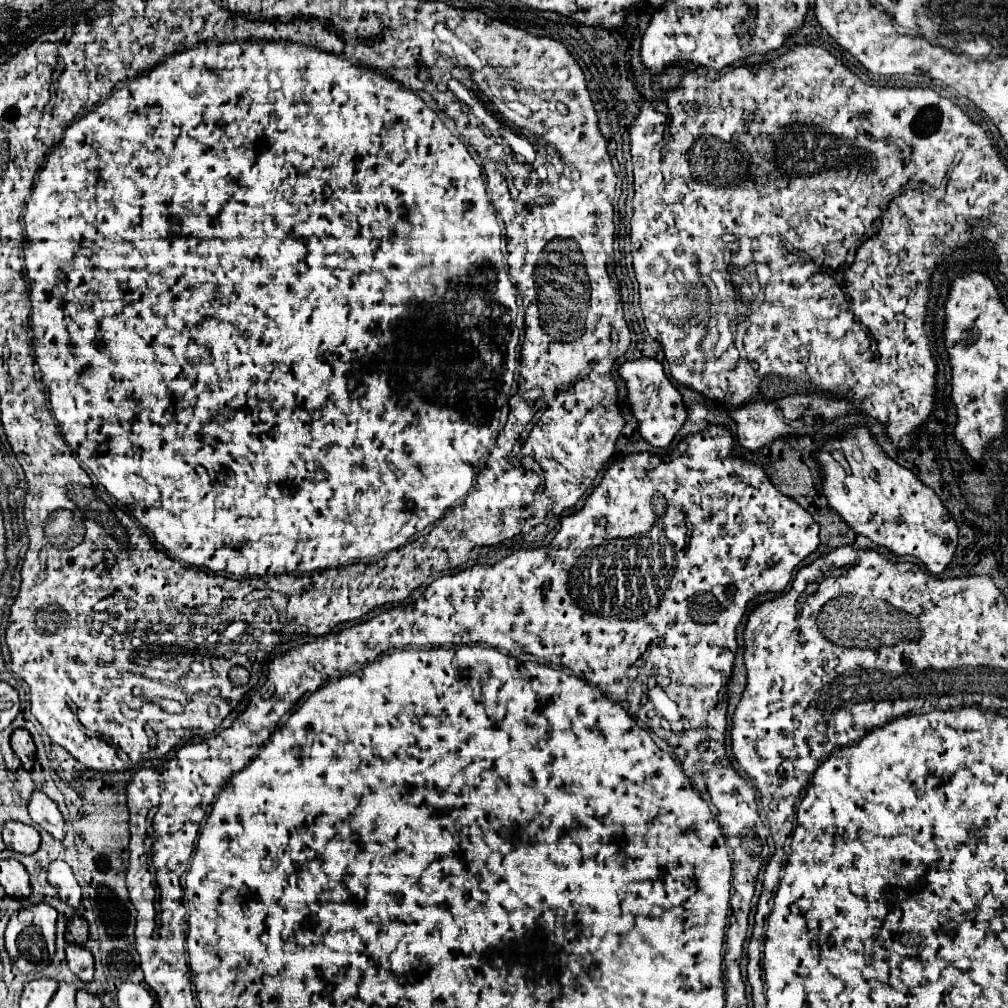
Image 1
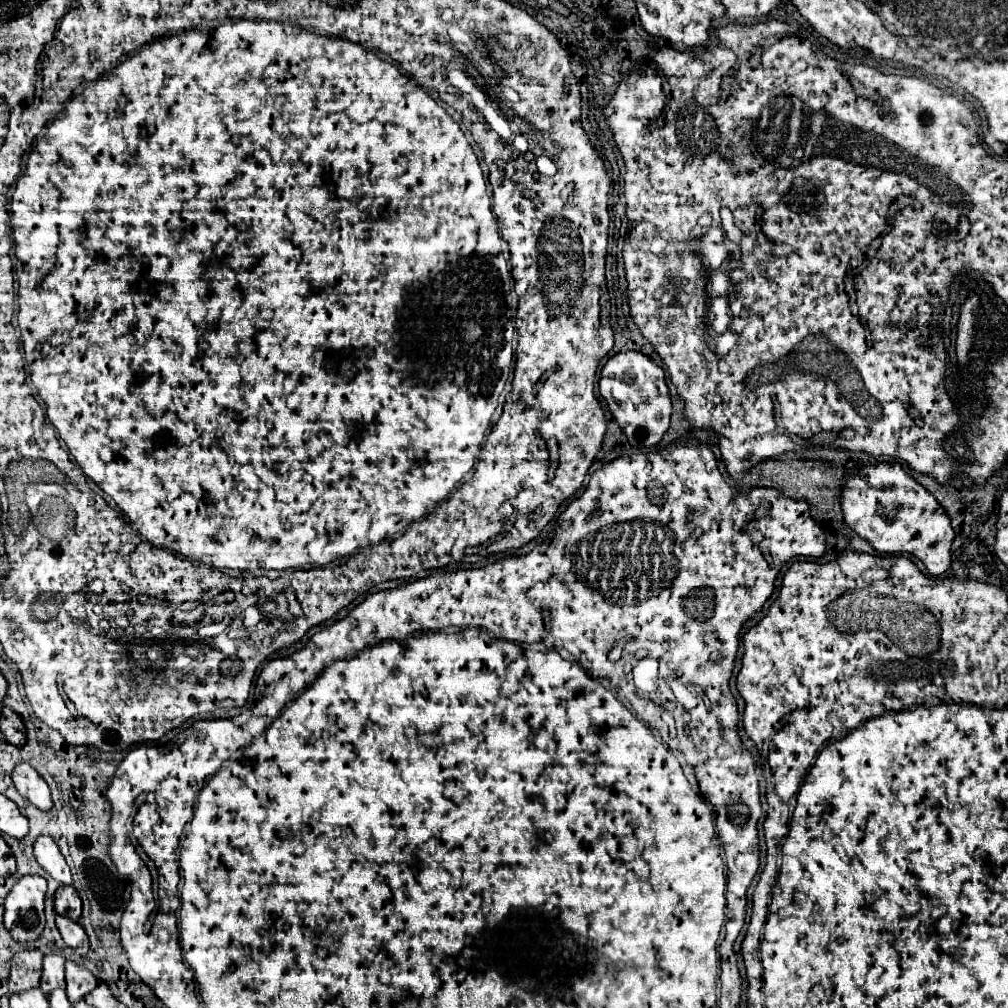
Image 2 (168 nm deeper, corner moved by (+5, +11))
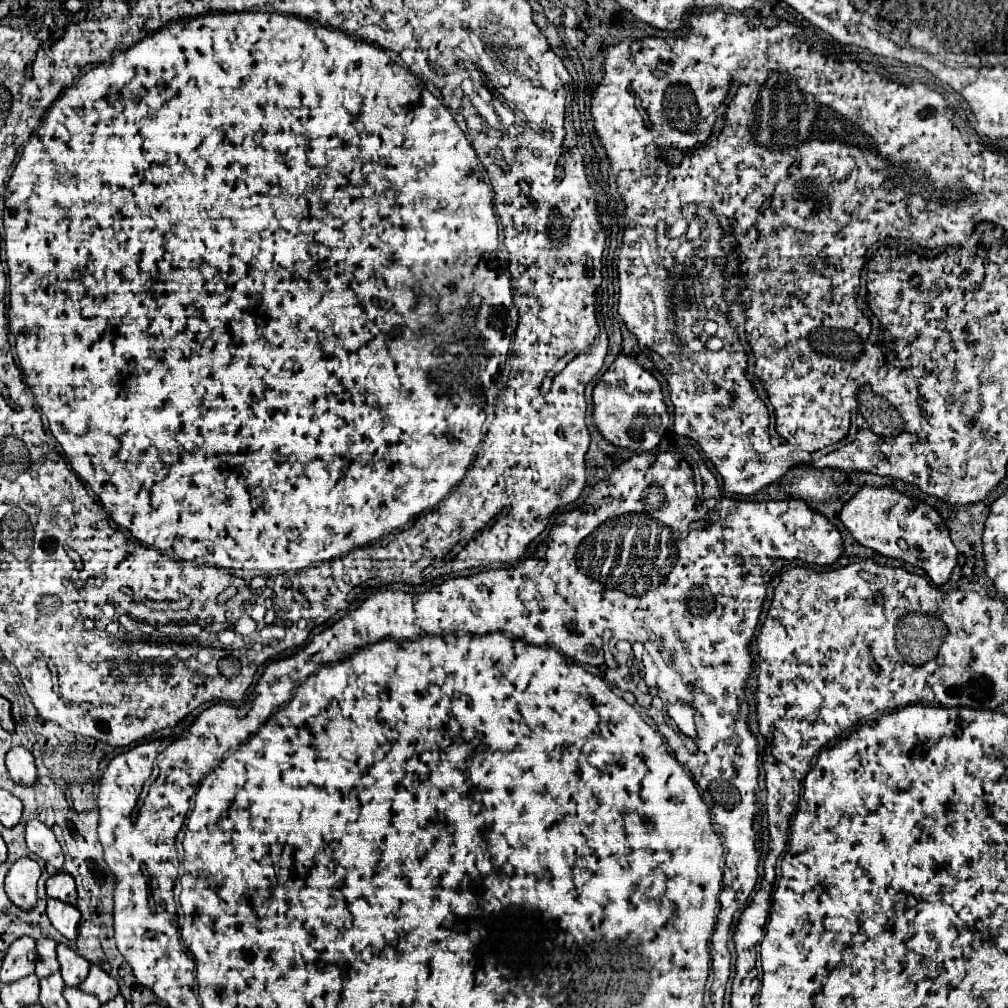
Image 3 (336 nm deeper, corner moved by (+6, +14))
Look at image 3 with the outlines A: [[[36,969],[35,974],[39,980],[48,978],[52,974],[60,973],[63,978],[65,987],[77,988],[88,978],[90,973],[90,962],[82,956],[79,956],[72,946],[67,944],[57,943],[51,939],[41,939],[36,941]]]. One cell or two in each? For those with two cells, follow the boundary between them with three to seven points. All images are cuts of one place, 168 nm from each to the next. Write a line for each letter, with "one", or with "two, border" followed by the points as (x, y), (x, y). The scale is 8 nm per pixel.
A: two, border (57, 943), (56, 959), (60, 967), (59, 972)

